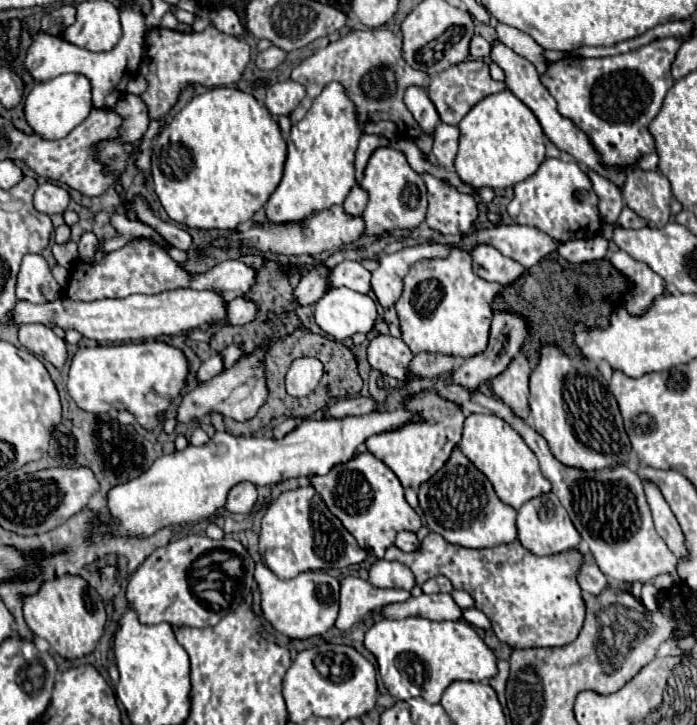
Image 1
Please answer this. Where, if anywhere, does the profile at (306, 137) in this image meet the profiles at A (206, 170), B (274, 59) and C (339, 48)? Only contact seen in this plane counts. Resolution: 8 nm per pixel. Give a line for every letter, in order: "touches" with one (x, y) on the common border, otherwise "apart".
A: touches (282, 173)
B: apart
C: touches (345, 94)

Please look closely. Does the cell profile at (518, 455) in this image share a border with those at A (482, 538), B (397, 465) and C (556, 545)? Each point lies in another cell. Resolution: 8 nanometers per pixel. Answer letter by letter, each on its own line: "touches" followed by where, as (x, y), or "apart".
A: touches (487, 478)
B: touches (462, 431)
C: touches (532, 498)

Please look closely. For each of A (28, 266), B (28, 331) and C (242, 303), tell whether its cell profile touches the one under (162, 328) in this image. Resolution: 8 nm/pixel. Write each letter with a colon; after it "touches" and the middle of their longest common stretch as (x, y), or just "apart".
A: touches (40, 303)
B: touches (36, 322)
C: touches (227, 311)

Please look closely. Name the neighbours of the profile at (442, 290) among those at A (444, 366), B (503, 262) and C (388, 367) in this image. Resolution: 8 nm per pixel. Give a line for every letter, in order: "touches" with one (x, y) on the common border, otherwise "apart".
A: touches (440, 353)
B: touches (483, 277)
C: touches (408, 346)

